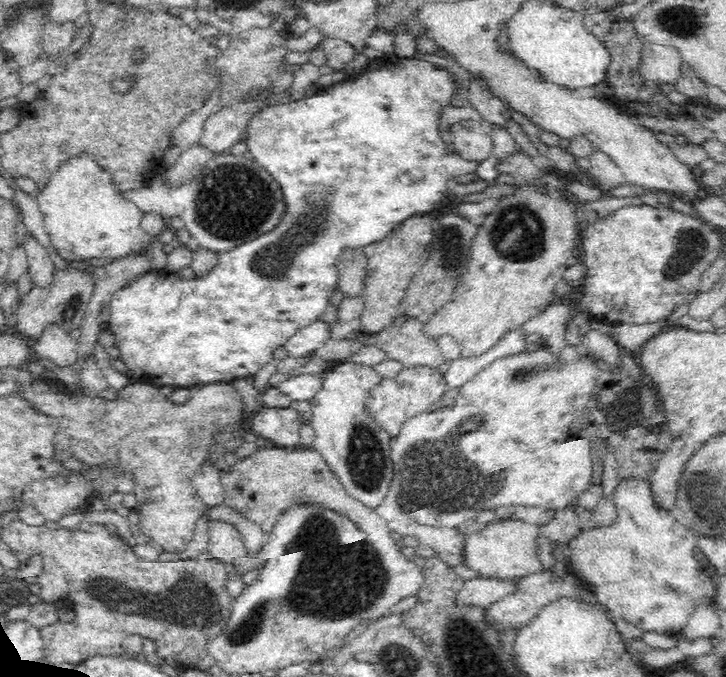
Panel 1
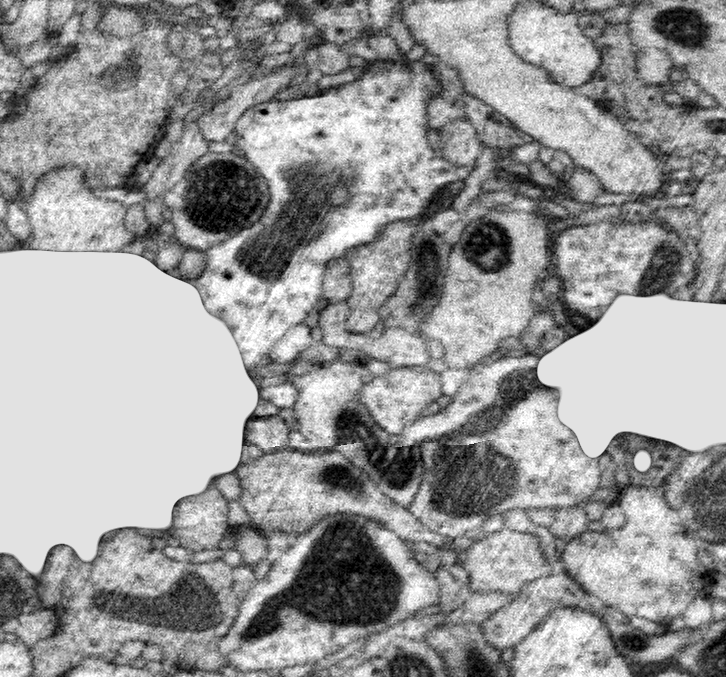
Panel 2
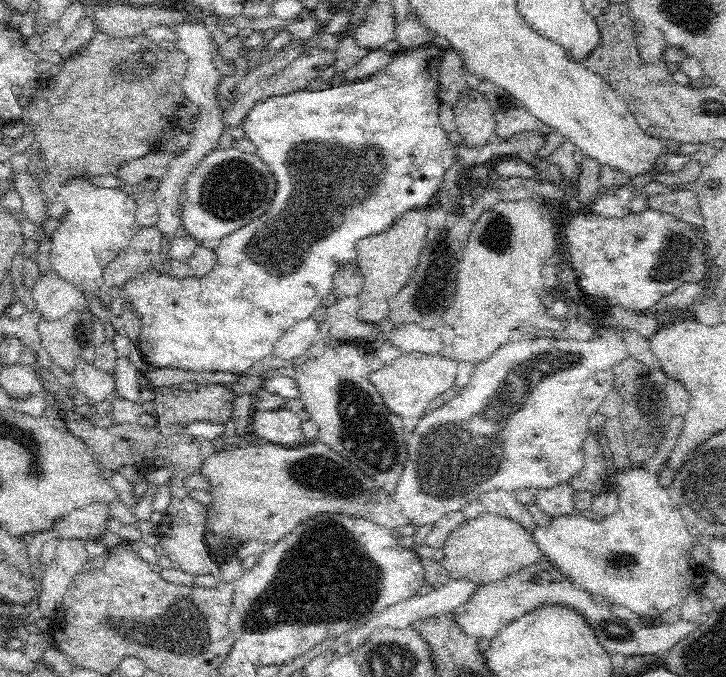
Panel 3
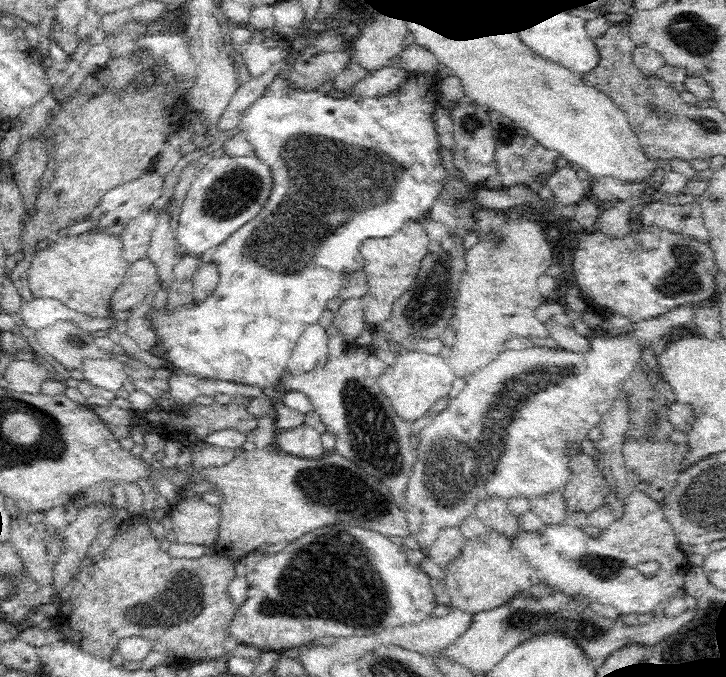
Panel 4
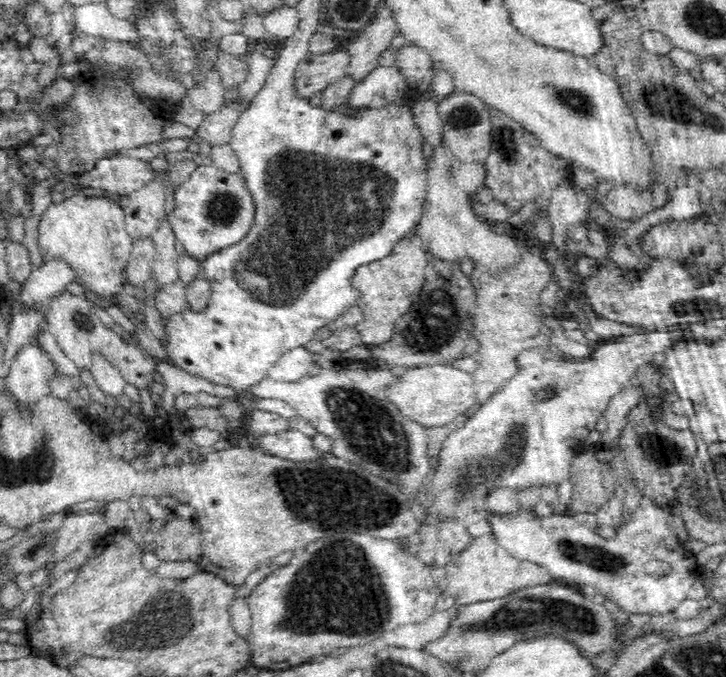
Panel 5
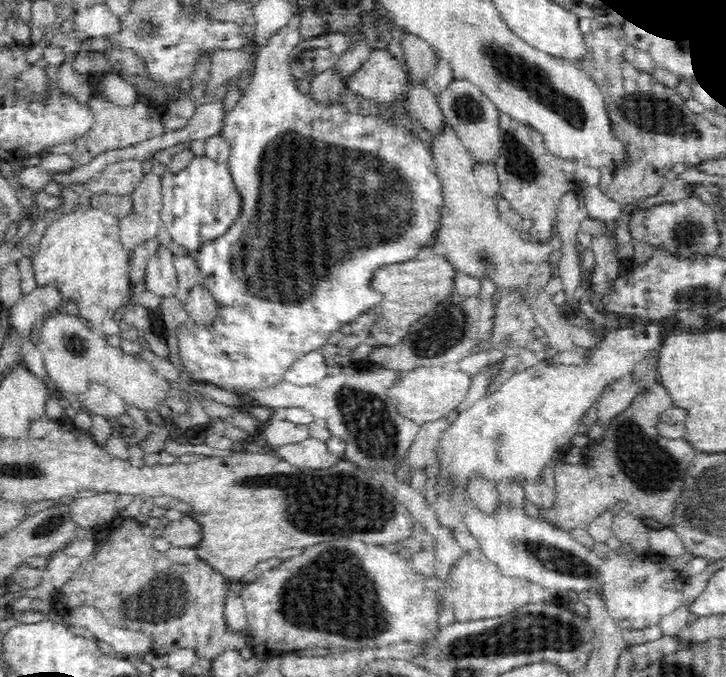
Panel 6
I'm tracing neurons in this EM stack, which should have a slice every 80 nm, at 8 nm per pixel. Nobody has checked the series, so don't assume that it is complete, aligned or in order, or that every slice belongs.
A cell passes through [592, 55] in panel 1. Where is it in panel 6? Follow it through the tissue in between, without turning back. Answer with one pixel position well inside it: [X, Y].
[546, 25]

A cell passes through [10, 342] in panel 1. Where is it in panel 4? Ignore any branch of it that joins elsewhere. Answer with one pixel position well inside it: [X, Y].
[24, 374]

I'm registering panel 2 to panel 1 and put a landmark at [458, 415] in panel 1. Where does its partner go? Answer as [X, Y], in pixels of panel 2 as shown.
[459, 413]

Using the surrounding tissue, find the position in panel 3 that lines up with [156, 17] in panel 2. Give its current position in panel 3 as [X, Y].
[174, 11]

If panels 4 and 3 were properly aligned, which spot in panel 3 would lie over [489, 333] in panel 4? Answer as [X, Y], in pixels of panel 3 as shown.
[495, 327]

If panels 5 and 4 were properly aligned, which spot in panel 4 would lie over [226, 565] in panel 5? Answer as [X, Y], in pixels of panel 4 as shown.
[233, 551]

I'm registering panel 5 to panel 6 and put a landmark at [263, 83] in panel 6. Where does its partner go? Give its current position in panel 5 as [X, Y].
[271, 97]

